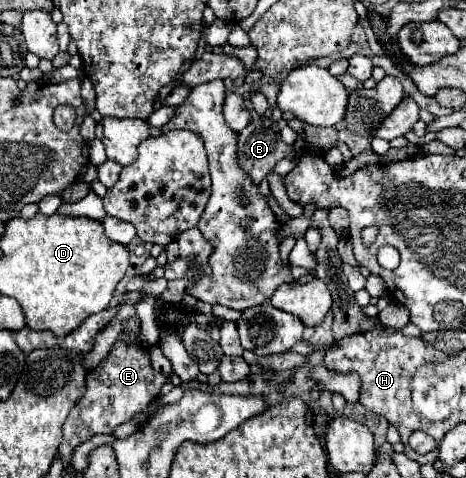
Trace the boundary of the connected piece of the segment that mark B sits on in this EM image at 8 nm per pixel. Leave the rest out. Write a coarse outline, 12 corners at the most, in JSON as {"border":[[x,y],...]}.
{"border":[[270,114],[238,134],[238,162],[262,182],[292,152]]}

